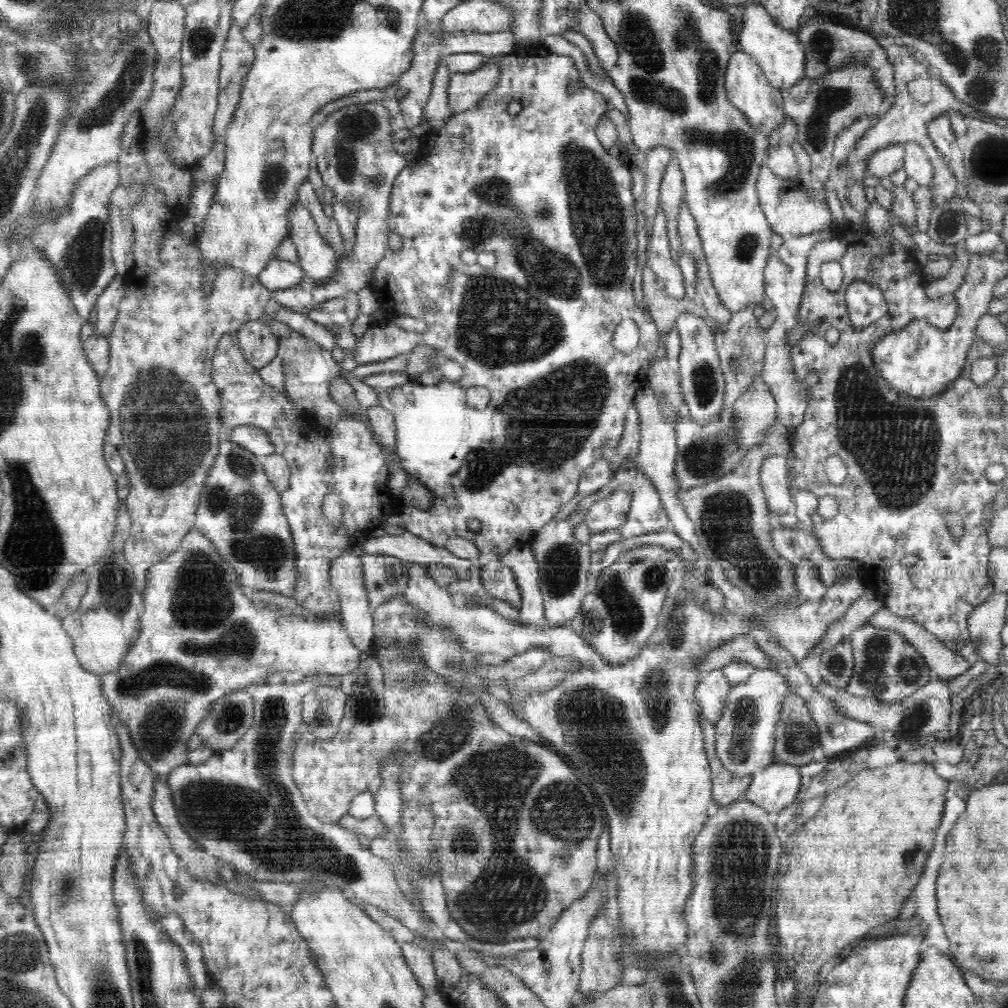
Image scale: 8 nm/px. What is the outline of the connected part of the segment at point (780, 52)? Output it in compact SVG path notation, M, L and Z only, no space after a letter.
M752 4L746 8L742 16L742 28L738 33L738 44L742 51L757 60L768 82L774 88L790 88L804 78L806 56L804 46L799 41L796 32L790 32L776 25L763 5Z

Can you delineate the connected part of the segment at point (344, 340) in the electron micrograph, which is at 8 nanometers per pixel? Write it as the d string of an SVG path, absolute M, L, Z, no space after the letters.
M330 299L317 304L306 316L335 332L338 335L338 342L336 342L338 347L353 352L358 339L352 335L351 326L358 313L359 304L357 301Z

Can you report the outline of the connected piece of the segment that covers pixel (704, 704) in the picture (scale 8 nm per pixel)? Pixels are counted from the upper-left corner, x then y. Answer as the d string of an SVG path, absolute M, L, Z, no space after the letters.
M722 669L711 670L700 678L695 690L695 700L699 704L700 715L712 724L720 718L724 701L733 687L726 677Z

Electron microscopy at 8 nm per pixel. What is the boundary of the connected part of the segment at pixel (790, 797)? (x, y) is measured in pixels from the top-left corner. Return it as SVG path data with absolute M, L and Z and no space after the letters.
M772 762L753 774L744 799L760 806L772 816L788 808L801 795L801 774L792 764Z

